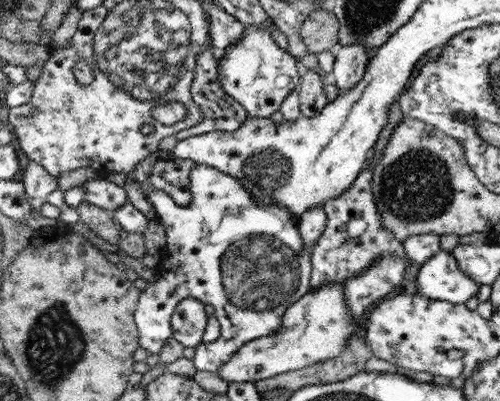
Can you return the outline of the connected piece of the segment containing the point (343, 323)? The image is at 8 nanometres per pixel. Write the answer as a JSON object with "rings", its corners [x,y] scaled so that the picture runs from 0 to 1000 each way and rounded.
{"rings":[[[662,706],[662,711],[646,711],[638,726],[616,728],[606,736],[606,743],[570,773],[560,818],[548,833],[502,848],[498,855],[484,860],[470,878],[470,885],[462,888],[462,895],[446,908],[446,918],[438,918],[438,928],[430,930],[456,955],[512,953],[674,890],[692,868],[696,850],[708,835],[708,825],[720,820],[720,810],[712,815],[708,808],[704,781],[690,761],[686,716],[688,711]]]}

